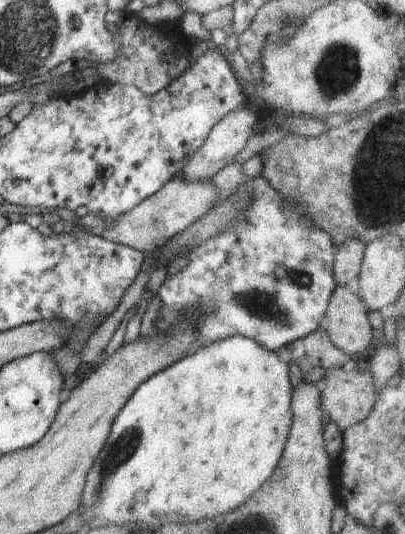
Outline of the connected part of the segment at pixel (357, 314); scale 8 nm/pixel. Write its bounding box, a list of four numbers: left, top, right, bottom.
[325,287,374,355]

